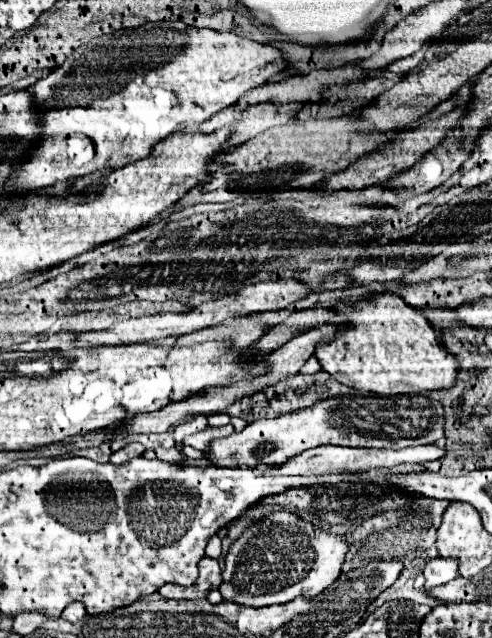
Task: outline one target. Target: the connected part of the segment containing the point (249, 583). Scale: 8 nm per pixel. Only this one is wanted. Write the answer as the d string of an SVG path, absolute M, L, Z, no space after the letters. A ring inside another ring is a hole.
M274 512L266 516L266 522L248 528L232 544L226 556L226 568L222 572L224 582L220 584L218 590L226 602L236 602L240 606L252 606L252 608L284 604L296 596L318 596L340 576L346 552L348 552L348 542L342 536L326 534L314 528L312 524L302 522L292 512Z

